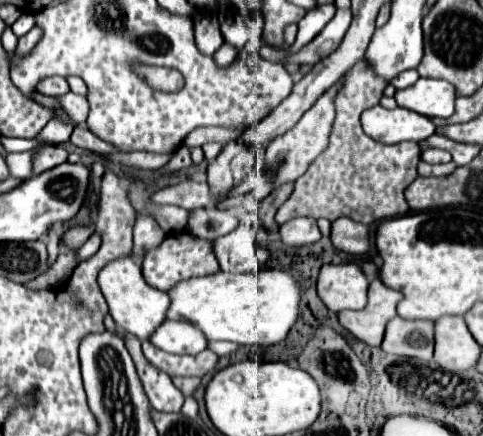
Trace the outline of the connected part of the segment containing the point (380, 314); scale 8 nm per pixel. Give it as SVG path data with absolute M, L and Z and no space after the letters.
M374 279L368 289L368 305L360 311L340 311L338 321L366 345L380 347L388 321L398 315L396 305L402 297L404 295L400 291L394 291L380 279Z

